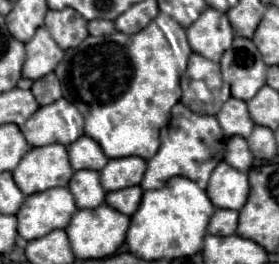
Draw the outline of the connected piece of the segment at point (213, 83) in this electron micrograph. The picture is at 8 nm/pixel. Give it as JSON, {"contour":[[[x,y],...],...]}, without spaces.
{"contour":[[[191,54],[185,74],[187,74],[187,78],[193,78],[193,80],[205,80],[207,86],[209,86],[213,92],[221,88],[219,64],[209,62],[207,58],[203,58],[203,56],[199,56],[199,54]]]}

